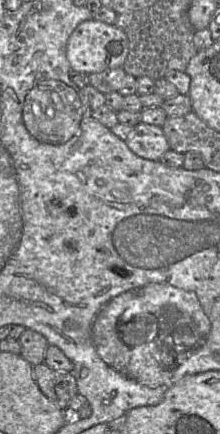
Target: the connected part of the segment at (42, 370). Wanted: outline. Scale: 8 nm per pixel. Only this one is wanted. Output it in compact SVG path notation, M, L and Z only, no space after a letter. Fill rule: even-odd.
M44 363L33 366L34 379L42 393L62 410L69 410L69 401L78 393L76 378L71 372L51 369Z

